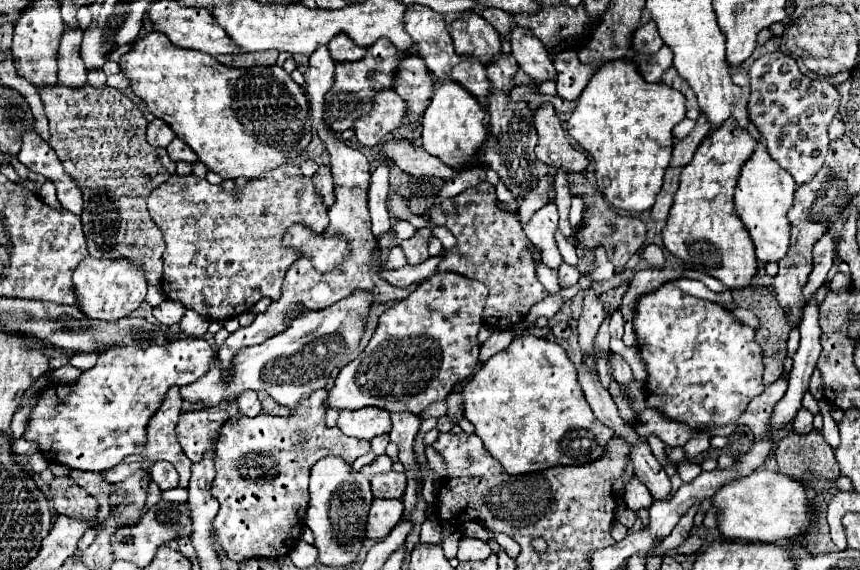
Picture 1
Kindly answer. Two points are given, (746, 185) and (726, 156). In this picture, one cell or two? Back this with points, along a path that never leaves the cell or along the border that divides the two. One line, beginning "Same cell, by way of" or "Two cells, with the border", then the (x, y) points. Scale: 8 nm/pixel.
Two cells, with the border (759, 139), (753, 154), (745, 161), (741, 169), (741, 174), (737, 179), (734, 190), (736, 214), (751, 236), (759, 263)

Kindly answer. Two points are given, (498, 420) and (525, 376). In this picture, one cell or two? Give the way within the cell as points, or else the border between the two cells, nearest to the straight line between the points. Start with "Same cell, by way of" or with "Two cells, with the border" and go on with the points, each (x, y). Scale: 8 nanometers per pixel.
Same cell, by way of (494, 418), (506, 410)

